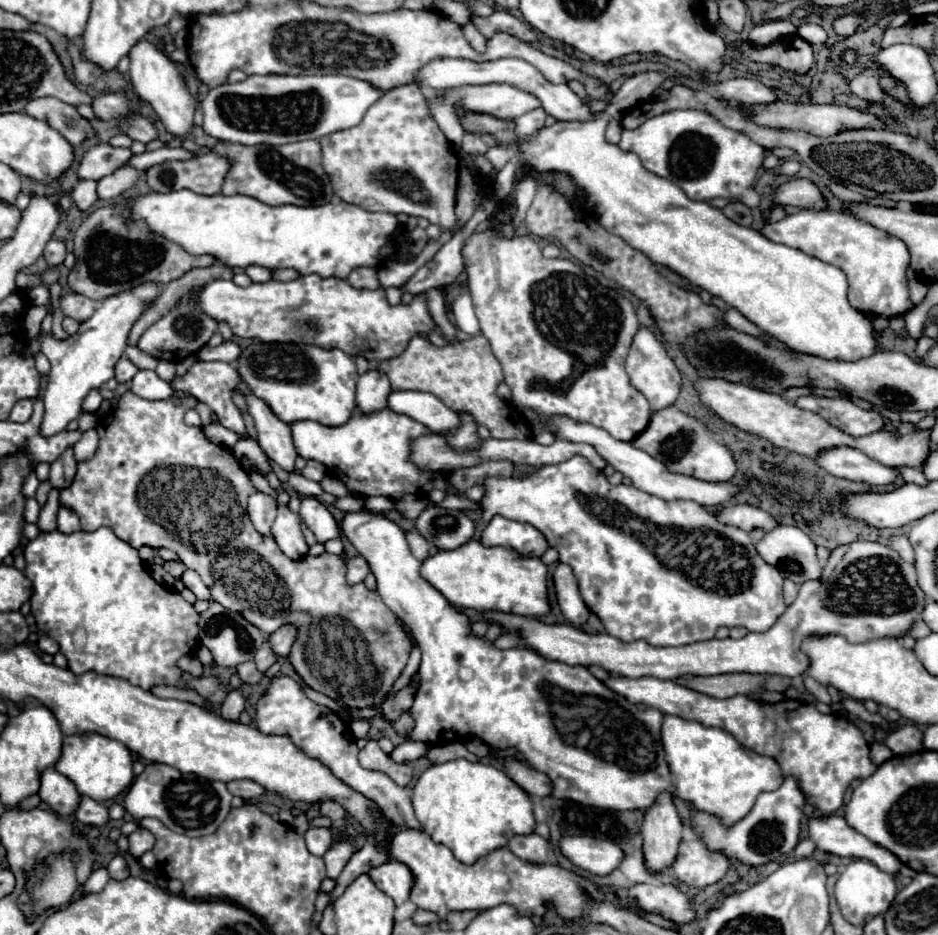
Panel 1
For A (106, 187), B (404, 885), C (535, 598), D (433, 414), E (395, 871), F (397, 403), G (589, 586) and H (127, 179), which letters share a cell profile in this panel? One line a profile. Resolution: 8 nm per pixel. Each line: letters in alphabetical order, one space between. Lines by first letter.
A H
B E
C
D F
G

